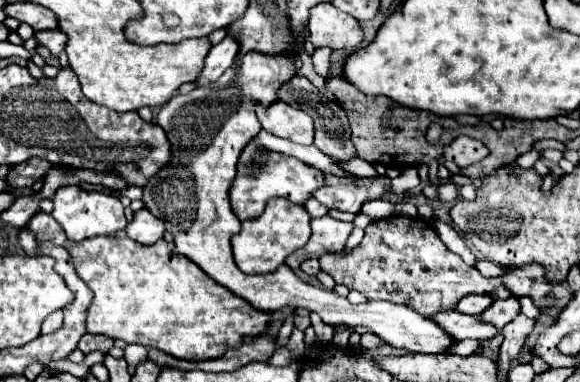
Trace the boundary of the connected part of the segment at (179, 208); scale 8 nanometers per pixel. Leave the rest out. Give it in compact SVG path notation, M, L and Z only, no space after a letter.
M259 51L245 53L239 63L241 65L229 67L229 71L225 71L215 83L197 87L187 95L175 95L157 115L157 125L167 133L171 145L171 163L147 181L141 201L149 211L165 211L163 223L173 235L173 251L195 261L211 279L247 299L259 311L277 311L291 305L315 311L329 325L345 323L349 327L369 327L387 345L407 353L445 353L451 345L455 345L455 339L429 317L411 307L389 301L351 305L347 297L341 297L335 291L303 283L287 265L281 265L277 271L265 275L247 275L235 265L229 241L235 233L239 233L241 221L231 211L229 191L233 187L235 165L243 147L261 131L261 123L257 115L253 115L253 109L257 103L275 103L279 87L295 77L301 67L297 55L289 59L283 55L263 55Z

